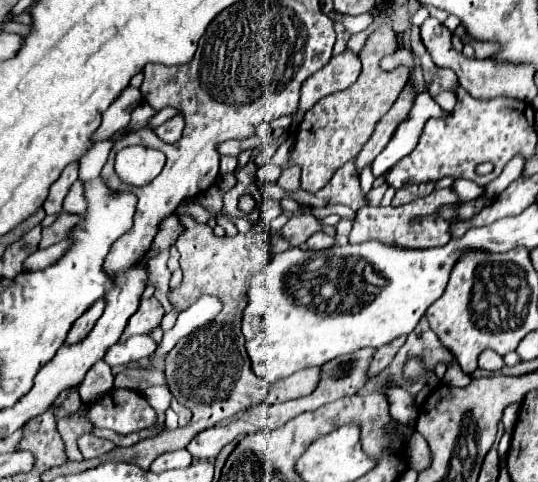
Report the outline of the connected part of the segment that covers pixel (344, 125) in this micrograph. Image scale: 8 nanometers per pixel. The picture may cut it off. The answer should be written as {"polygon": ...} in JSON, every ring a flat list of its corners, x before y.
{"polygon":[[382,24,368,38,366,46,360,52,362,58,360,78,348,90,322,98,316,106,312,106,312,110,306,112,298,128,298,136,292,152,292,162,302,166,302,180,300,180,302,190,316,194,320,188,324,188,330,182,330,178,340,166,356,158,356,154,372,136,378,120,388,112,388,108,400,96,400,88,404,88,410,78,408,68,396,68,392,72,384,72,378,66,382,56,392,54,394,50,398,50,396,34,388,24]]}

